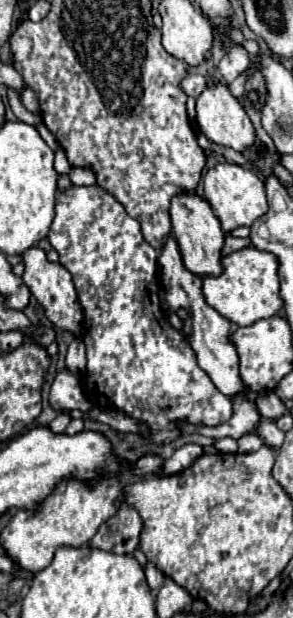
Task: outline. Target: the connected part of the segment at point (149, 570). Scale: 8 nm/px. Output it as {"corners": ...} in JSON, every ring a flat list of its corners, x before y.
{"corners":[[148,563,146,565,146,581,148,581,152,591,158,591,162,587,162,583,164,583,164,575,152,563]]}

